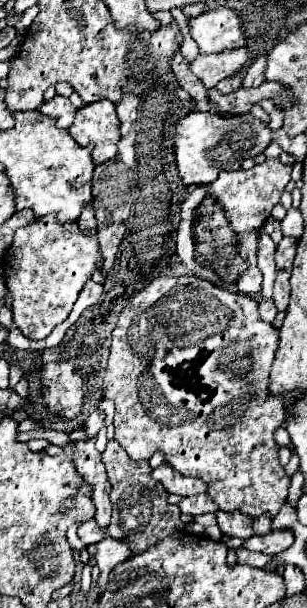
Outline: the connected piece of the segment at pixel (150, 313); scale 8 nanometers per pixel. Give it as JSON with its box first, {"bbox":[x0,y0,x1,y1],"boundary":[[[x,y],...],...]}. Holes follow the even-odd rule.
{"bbox":[102,276,290,518],"boundary":[[[198,276],[156,278],[136,296],[132,296],[124,306],[112,334],[114,338],[102,386],[102,396],[116,404],[116,442],[132,458],[148,460],[154,452],[162,452],[168,466],[184,476],[204,480],[208,484],[206,494],[224,512],[240,510],[242,514],[250,516],[270,514],[270,518],[276,518],[278,510],[288,498],[290,488],[290,476],[278,462],[280,446],[272,436],[274,430],[284,424],[286,408],[282,398],[272,398],[268,394],[268,374],[278,344],[278,330],[272,324],[260,320],[258,302],[254,298],[220,288],[220,298],[224,298],[224,302],[228,302],[228,310],[232,310],[232,322],[228,322],[228,330],[224,330],[220,338],[208,338],[204,346],[190,346],[190,350],[172,350],[172,342],[168,342],[168,338],[156,338],[154,314],[164,314],[164,304],[180,304],[180,290],[200,288],[198,280],[208,282]],[[242,342],[244,360],[248,360],[248,378],[224,378],[222,370],[226,368],[228,360],[242,360]]]}

